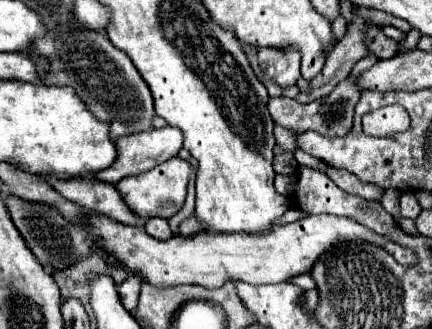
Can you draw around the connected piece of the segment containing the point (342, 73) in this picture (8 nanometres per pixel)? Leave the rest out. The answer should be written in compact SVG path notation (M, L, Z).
M353 17L353 23L347 27L345 37L327 55L325 67L321 69L321 73L317 73L309 81L309 91L305 91L305 93L299 91L299 95L297 95L299 103L311 103L315 99L329 95L337 87L339 81L347 79L353 65L359 59L363 59L365 55L369 55L369 51L365 49L365 43L363 43L363 23L365 23L365 19Z

